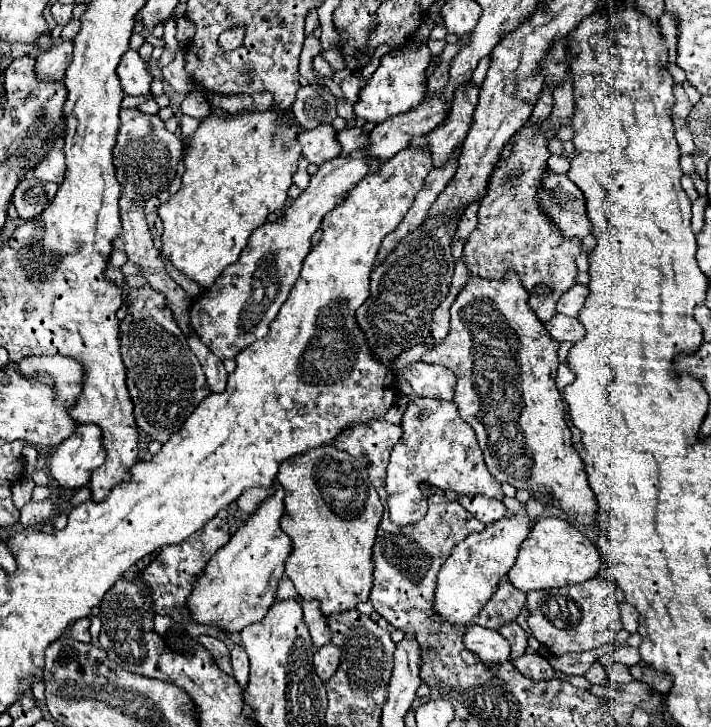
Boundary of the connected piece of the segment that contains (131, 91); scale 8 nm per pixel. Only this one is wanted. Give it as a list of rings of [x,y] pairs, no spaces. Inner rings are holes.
[[[130,49],[120,65],[118,65],[118,77],[122,81],[122,91],[130,97],[146,97],[150,95],[150,83],[152,75],[146,71],[144,59],[138,55],[138,51]]]

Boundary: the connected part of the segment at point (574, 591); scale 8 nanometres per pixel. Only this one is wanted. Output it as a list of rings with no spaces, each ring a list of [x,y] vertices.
[[[594,577],[578,585],[564,585],[550,591],[530,591],[526,601],[530,633],[554,655],[570,651],[584,653],[608,645],[622,629],[620,609],[612,593],[614,585],[606,577]]]

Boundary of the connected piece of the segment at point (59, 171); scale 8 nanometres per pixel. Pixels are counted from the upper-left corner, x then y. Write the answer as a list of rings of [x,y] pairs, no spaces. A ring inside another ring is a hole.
[[[58,141],[58,143],[46,153],[46,157],[38,163],[38,167],[34,169],[34,175],[36,175],[40,181],[62,183],[64,173],[66,173],[64,147],[62,147],[62,141]]]

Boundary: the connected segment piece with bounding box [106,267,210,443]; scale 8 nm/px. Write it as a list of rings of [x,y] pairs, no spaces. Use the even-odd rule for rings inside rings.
[[[108,267],[106,273],[116,285],[130,291],[126,297],[126,317],[120,323],[120,343],[136,425],[154,441],[164,443],[170,435],[180,431],[186,417],[196,409],[196,405],[200,405],[204,397],[210,395],[210,387],[196,355],[186,343],[184,333],[172,319],[166,297],[154,291],[150,285],[144,285],[142,289],[130,289],[120,267]]]

